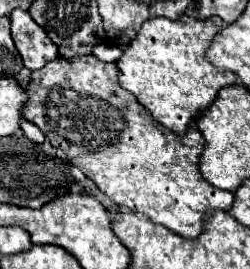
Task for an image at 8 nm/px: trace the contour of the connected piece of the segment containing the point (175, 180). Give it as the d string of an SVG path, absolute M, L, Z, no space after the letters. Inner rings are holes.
M75 55L71 59L57 57L43 69L31 71L31 81L25 87L27 101L21 109L21 115L35 123L49 143L57 145L67 155L67 159L79 167L113 203L145 213L153 223L165 225L181 237L195 239L203 229L207 213L215 209L231 209L233 193L221 191L201 177L197 161L205 141L195 123L187 127L185 135L175 135L173 131L159 125L135 97L121 89L117 77L119 69L115 63L103 63L95 55Z

